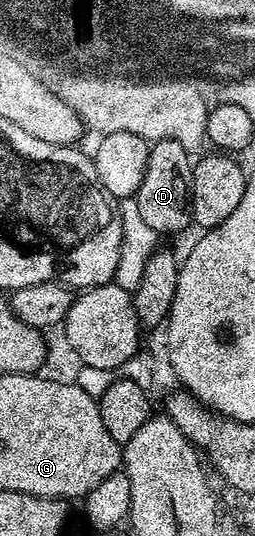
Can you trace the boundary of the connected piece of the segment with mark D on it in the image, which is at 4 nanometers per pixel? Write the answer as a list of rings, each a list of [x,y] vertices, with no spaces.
[[[160,139],[151,146],[148,165],[144,169],[144,177],[138,186],[136,198],[144,221],[158,236],[174,235],[186,226],[191,226],[190,186],[193,176],[191,152],[186,151],[180,141]]]

